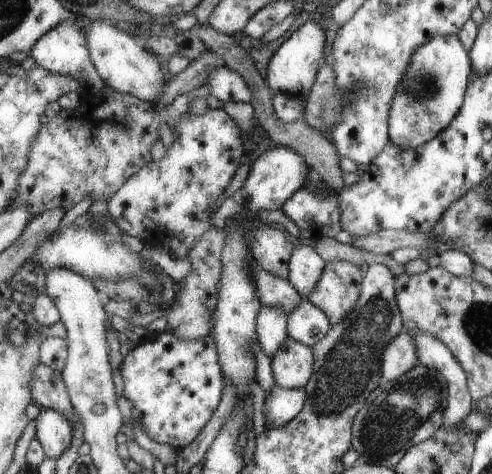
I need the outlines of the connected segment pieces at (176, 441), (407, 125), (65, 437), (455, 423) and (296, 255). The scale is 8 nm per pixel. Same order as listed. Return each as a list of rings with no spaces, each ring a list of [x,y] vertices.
[[[164,330],[158,335],[147,336],[122,358],[119,369],[123,381],[122,396],[132,404],[130,414],[142,423],[142,430],[151,440],[169,444],[176,451],[189,444],[211,418],[224,385],[217,347],[207,335],[187,340]]]
[[[435,35],[414,50],[389,112],[389,141],[403,150],[416,149],[442,132],[462,106],[469,80],[469,59],[455,35]]]
[[[40,409],[35,420],[34,436],[47,458],[58,457],[69,446],[72,426],[53,409]]]
[[[415,331],[412,338],[417,346],[417,364],[435,369],[447,386],[441,428],[447,431],[455,430],[472,409],[466,374],[438,338],[425,331]]]
[[[299,246],[291,251],[286,279],[303,300],[313,290],[321,276],[325,261],[309,246]]]

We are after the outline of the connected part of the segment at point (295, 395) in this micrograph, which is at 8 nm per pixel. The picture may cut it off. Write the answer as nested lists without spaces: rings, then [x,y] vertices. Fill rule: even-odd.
[[[274,384],[262,403],[265,428],[274,429],[290,421],[301,410],[305,399],[304,387],[287,389]]]

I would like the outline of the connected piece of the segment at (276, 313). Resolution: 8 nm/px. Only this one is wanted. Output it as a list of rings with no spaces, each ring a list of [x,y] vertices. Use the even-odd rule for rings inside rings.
[[[262,306],[256,318],[258,345],[267,356],[279,350],[280,342],[287,338],[286,314],[281,307]]]

